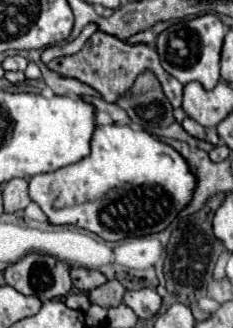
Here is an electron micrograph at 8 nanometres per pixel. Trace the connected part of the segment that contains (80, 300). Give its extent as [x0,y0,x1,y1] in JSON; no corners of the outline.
[65,293,91,311]

